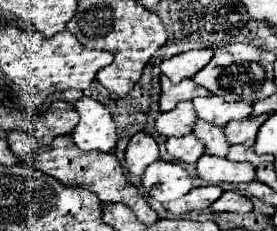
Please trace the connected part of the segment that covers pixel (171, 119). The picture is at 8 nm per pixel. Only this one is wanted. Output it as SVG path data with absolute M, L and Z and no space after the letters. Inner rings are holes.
M181 101L175 105L175 109L167 113L157 113L153 127L165 137L183 137L191 133L195 121L197 115L193 115L193 105L189 101Z

